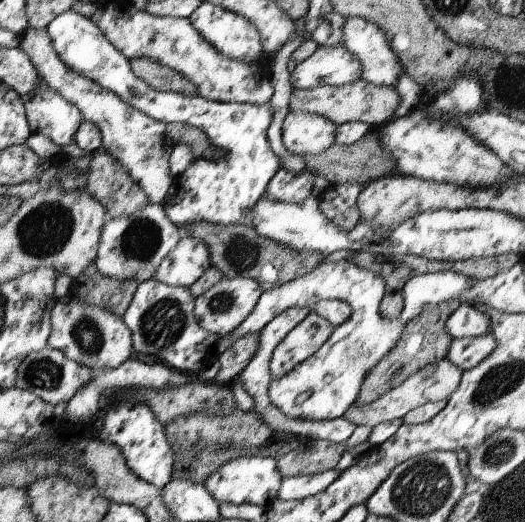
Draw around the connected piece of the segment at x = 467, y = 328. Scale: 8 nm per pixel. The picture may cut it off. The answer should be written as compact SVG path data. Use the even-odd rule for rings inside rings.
M467 303L459 304L445 321L445 331L452 339L465 337L479 337L491 330L491 319L475 306Z

